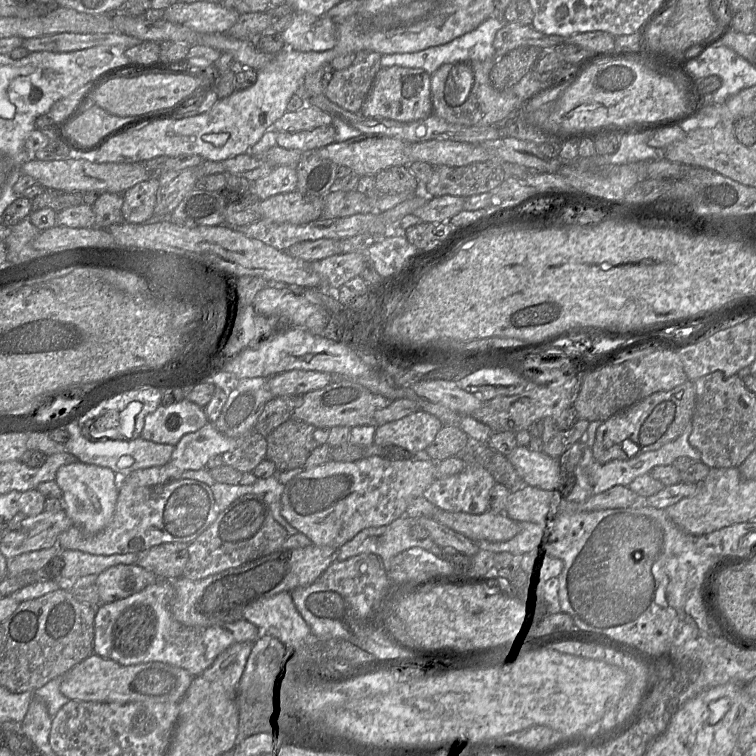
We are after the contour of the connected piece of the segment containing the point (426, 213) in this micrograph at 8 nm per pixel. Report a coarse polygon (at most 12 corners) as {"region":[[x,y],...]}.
{"region":[[461,196],[430,197],[413,214],[449,222],[463,211]]}

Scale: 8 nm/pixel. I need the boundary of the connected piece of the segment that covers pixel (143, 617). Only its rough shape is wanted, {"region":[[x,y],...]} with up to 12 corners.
{"region":[[172,581],[98,605],[94,654],[197,676],[261,634],[172,616]]}

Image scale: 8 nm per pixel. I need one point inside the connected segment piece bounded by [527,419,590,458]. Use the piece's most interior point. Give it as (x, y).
(562, 440)

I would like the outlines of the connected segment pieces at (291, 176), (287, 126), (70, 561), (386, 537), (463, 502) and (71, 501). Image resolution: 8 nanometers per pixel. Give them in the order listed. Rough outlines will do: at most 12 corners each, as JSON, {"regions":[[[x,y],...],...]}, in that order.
{"regions":[[[292,166],[274,167],[252,183],[259,200],[297,189]],[[316,106],[286,111],[272,128],[299,132],[331,125]],[[60,551],[59,588],[117,564],[135,564],[138,553],[94,555]],[[404,515],[370,527],[338,548],[337,561],[374,554],[382,561],[415,547],[444,553],[430,537],[411,536]],[[477,463],[437,478],[423,497],[449,512],[490,509],[491,473]],[[77,461],[55,481],[85,534],[102,531],[118,499],[110,468]]]}

